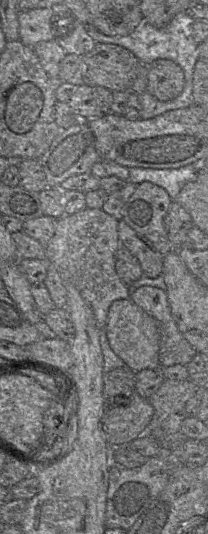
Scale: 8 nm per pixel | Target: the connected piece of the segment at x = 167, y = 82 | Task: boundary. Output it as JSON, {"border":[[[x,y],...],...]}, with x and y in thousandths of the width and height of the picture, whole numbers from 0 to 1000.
{"border":[[[760,110],[707,124],[702,172],[755,187],[841,187],[875,174],[885,161],[885,135],[841,116]]]}

